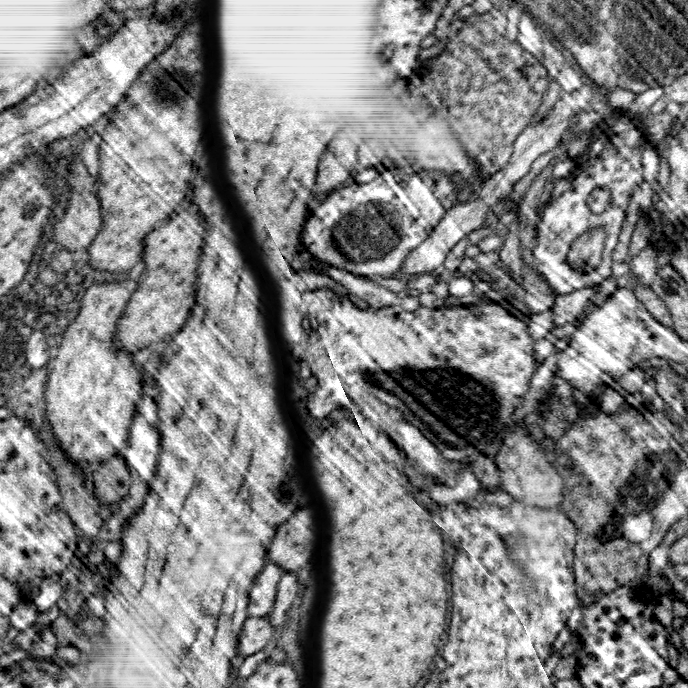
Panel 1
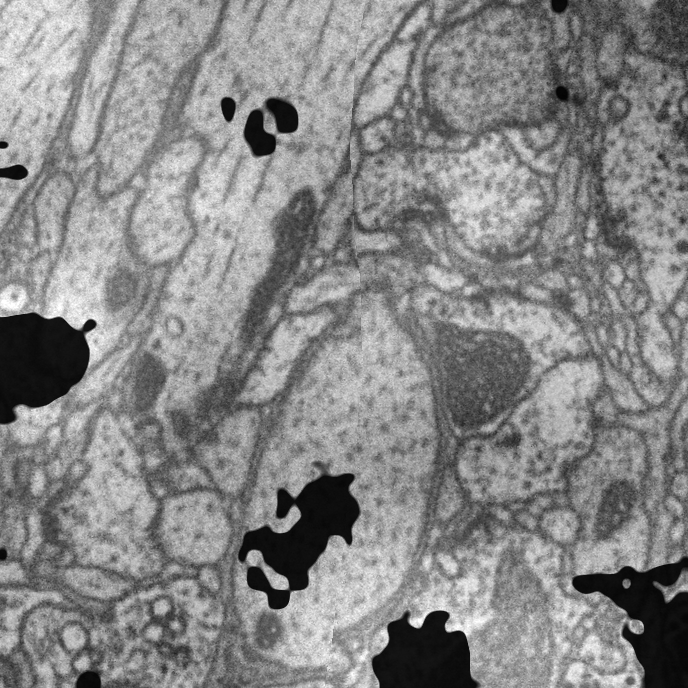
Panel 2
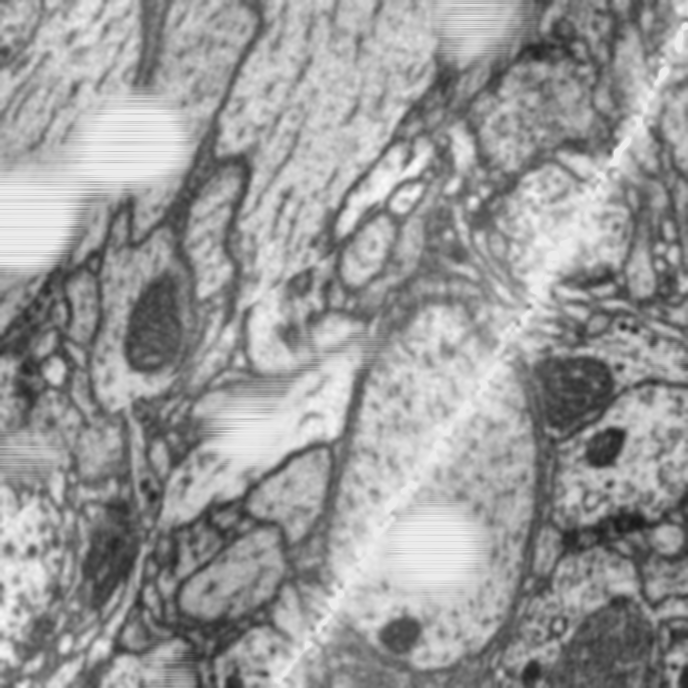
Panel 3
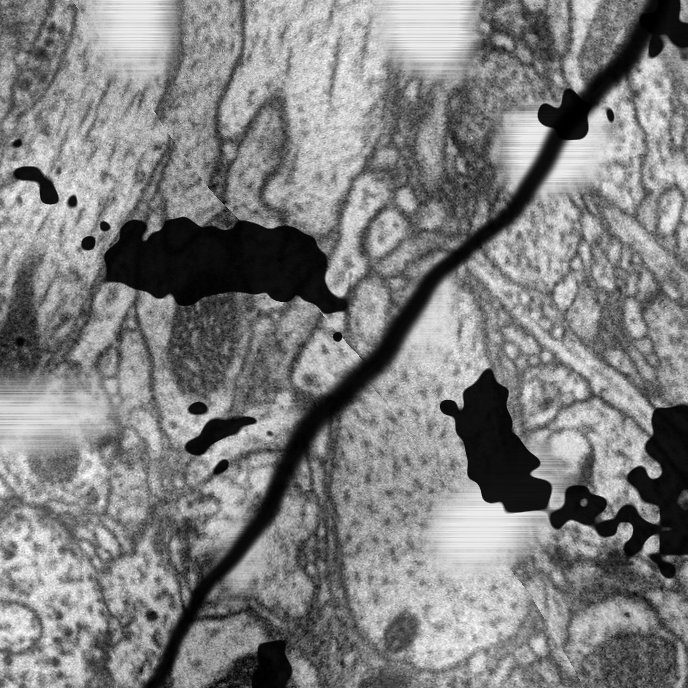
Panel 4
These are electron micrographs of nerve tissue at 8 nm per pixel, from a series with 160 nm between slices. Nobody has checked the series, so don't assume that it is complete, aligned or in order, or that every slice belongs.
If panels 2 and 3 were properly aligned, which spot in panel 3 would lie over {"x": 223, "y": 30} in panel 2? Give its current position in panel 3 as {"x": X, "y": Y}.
{"x": 232, "y": 84}

